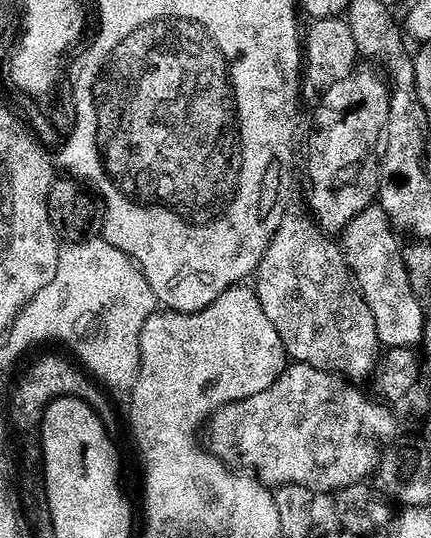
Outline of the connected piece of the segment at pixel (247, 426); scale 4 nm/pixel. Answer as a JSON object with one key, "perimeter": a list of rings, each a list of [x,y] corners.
{"perimeter":[[[291,361],[282,375],[272,384],[268,384],[268,388],[256,392],[256,396],[224,404],[210,415],[208,449],[227,466],[249,472],[259,482],[267,483],[271,487],[291,482],[319,495],[329,495],[341,490],[343,486],[361,483],[366,480],[362,478],[369,474],[371,477],[377,471],[383,450],[399,437],[400,422],[385,401],[379,400],[373,393],[365,394],[356,385],[358,384],[340,374]]]}

